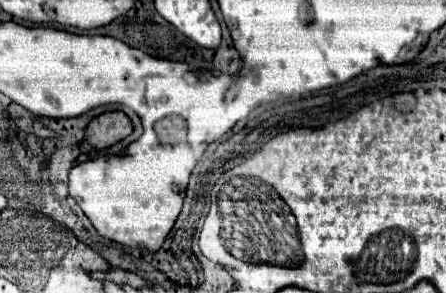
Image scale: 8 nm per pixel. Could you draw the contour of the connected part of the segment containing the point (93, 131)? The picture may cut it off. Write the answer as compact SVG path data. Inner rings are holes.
M108 111L94 117L86 127L84 141L92 149L110 147L132 133L132 121L122 111Z

